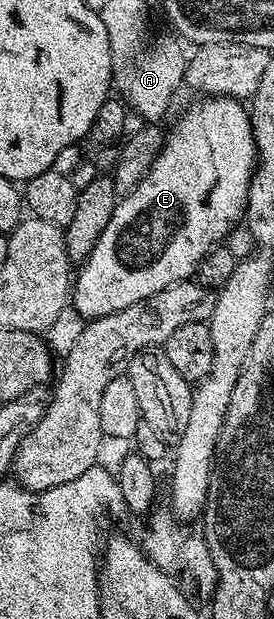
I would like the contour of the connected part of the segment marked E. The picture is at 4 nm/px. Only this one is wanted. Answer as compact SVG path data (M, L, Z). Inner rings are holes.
M215 95L213 97L202 97L197 100L178 120L174 128L165 136L160 153L156 161L152 161L150 172L140 180L136 189L129 191L127 195L121 196L112 213L112 221L108 221L108 229L100 233L96 249L86 258L85 263L77 268L76 278L72 283L72 305L81 313L82 318L89 321L99 319L101 315L116 313L120 309L128 309L128 305L136 305L136 301L144 301L144 297L152 297L152 293L160 293L160 289L168 289L168 285L187 282L197 272L199 263L209 251L213 251L243 222L246 213L246 202L248 201L248 189L254 176L256 166L256 152L254 150L254 130L250 124L249 110L239 100L230 99L226 95Z

